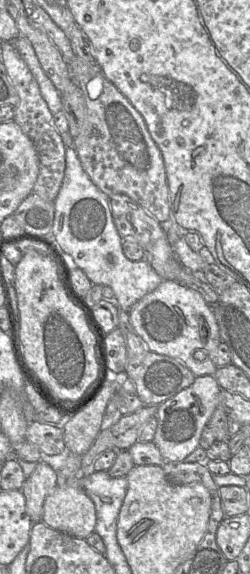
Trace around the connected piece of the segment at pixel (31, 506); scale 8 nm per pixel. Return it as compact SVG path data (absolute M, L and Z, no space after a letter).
M39 461L35 470L25 480L21 489L26 500L26 512L33 523L42 521L43 505L47 496L61 483L57 472L43 461Z

